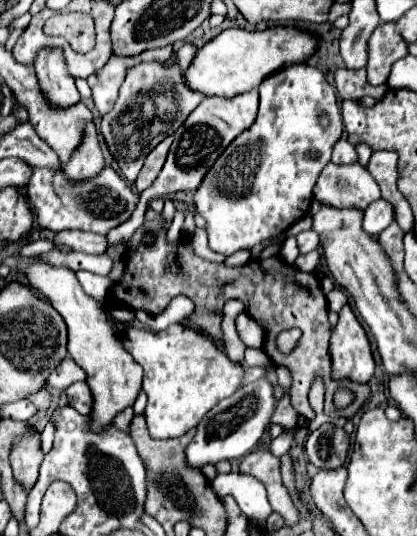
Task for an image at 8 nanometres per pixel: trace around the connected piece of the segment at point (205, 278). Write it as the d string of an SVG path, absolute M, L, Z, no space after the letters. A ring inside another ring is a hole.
M150 207L146 211L144 219L144 237L136 251L126 251L124 261L124 273L116 285L112 285L110 301L106 301L106 307L112 303L128 305L130 309L146 311L150 315L160 315L168 303L184 295L194 303L194 313L186 319L190 327L196 327L196 331L212 337L218 347L224 347L222 339L222 307L228 299L238 299L244 303L244 313L248 313L262 329L264 329L264 353L272 359L274 365L286 367L292 375L290 383L290 403L296 409L298 415L306 419L314 419L314 411L308 405L308 389L312 385L312 379L316 375L322 375L328 379L328 393L326 393L326 405L324 413L330 417L344 417L352 419L366 399L370 397L370 385L368 383L354 383L346 379L332 379L332 359L330 359L330 321L328 321L328 303L320 287L320 279L314 273L300 271L296 265L288 265L278 255L262 259L262 261L250 261L242 267L228 267L224 263L212 263L202 257L198 257L188 241L186 235L178 239L178 243L168 243L166 231L170 223L164 225L162 215L154 213ZM298 327L302 329L300 345L294 353L282 355L276 349L276 335L284 329ZM338 387L348 387L356 393L356 401L346 409L334 409L332 407L332 395Z

